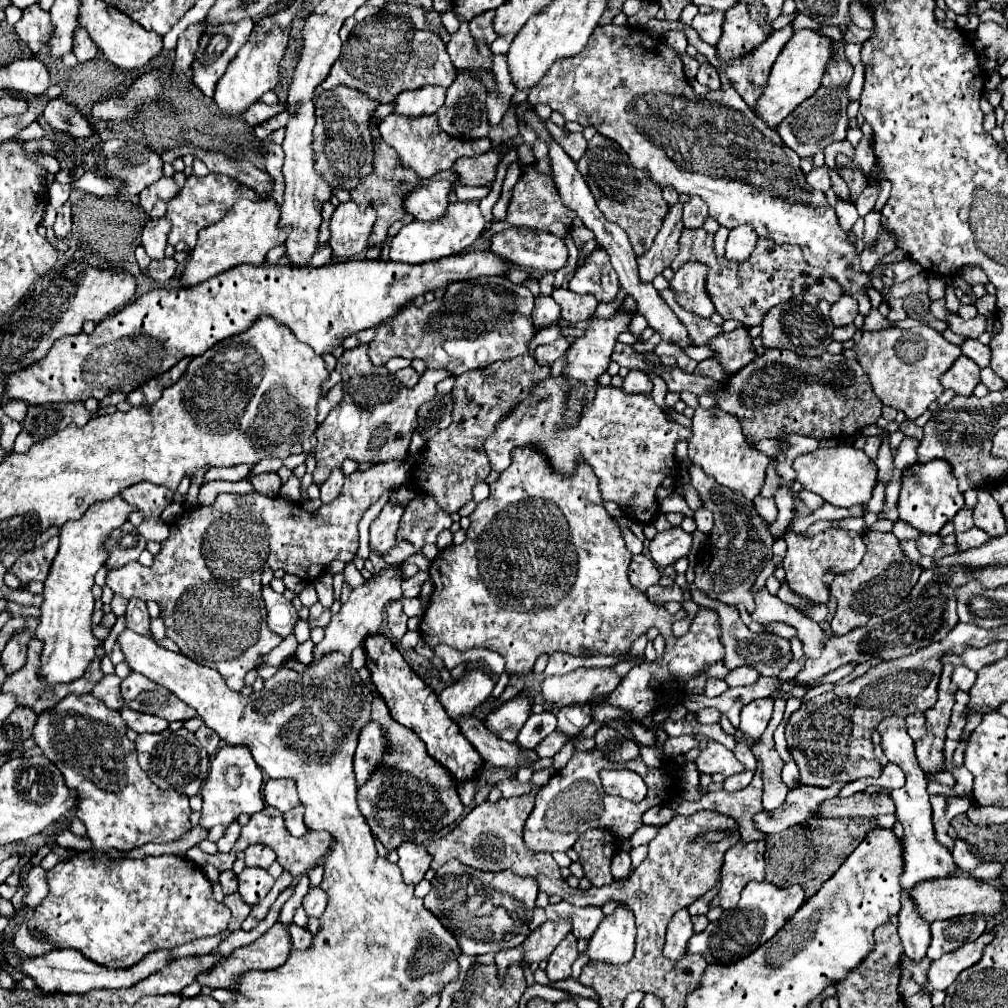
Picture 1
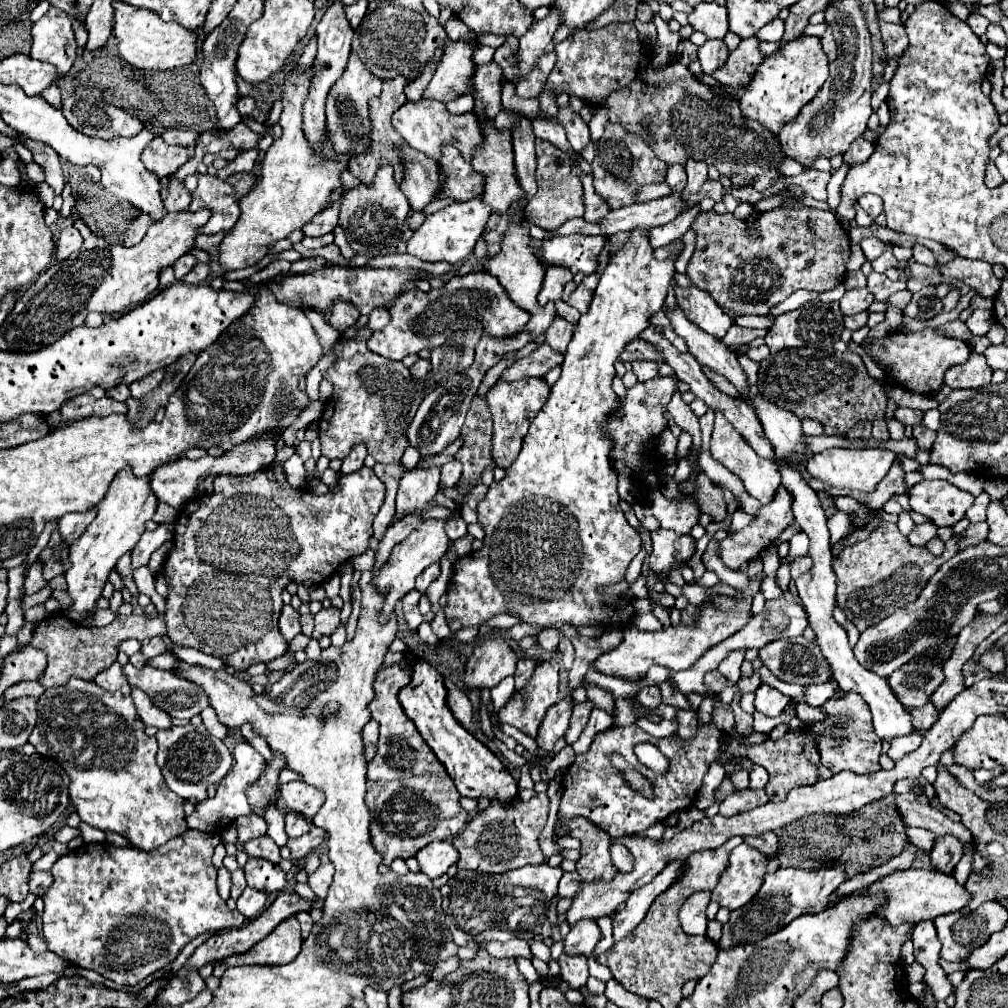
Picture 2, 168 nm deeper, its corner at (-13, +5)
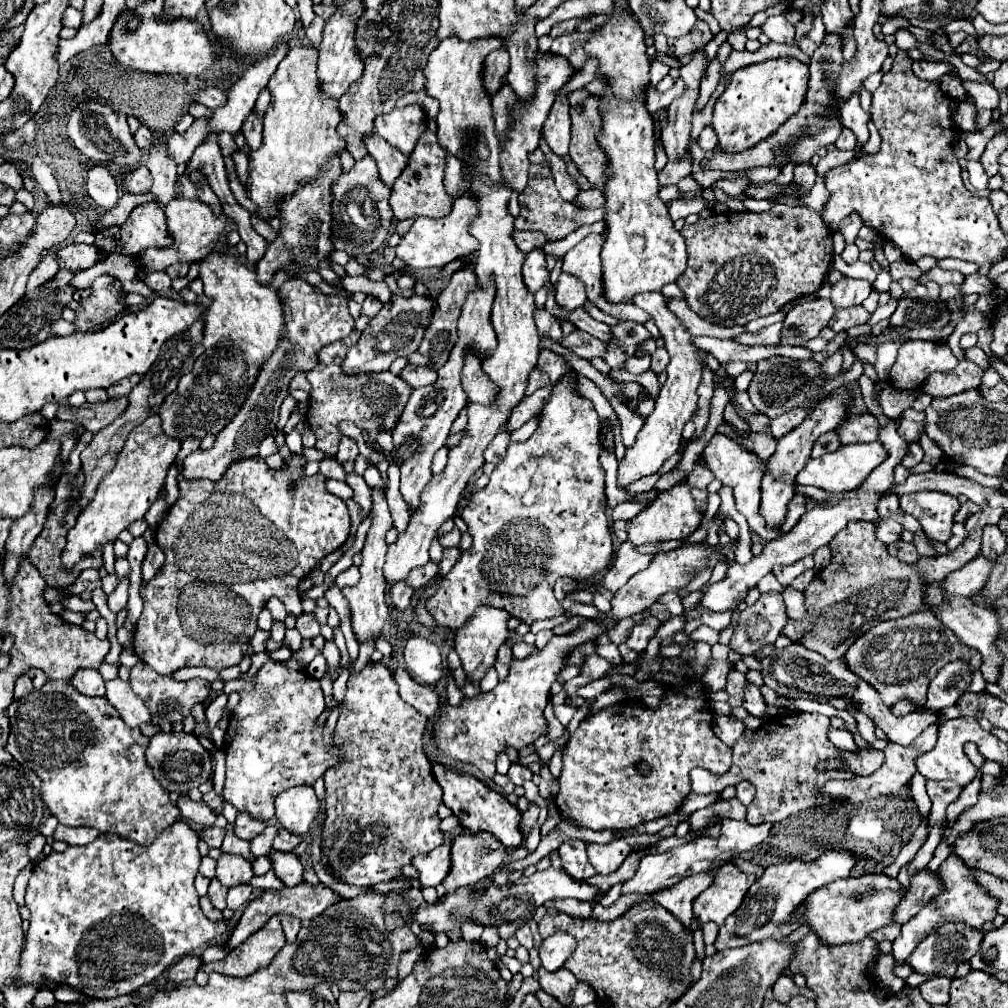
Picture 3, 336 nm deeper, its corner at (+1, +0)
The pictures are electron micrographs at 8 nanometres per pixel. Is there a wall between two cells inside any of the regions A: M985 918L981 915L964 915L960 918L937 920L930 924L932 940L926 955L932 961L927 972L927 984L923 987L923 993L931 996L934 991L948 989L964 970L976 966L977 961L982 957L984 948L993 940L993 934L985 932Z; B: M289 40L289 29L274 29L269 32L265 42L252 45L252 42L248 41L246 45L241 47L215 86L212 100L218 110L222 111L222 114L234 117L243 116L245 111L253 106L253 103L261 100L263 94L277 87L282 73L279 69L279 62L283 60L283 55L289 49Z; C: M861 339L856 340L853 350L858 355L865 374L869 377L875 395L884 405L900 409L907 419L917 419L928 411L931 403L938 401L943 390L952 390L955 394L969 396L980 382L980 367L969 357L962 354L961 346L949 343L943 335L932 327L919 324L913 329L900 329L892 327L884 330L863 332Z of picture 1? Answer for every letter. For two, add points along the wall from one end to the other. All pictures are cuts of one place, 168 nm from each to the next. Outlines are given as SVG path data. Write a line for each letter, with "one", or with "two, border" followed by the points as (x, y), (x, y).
A: two, border (984, 932), (974, 940), (959, 946), (955, 950), (945, 952), (932, 960)
B: one
C: two, border (961, 353), (940, 377), (940, 385), (944, 389)

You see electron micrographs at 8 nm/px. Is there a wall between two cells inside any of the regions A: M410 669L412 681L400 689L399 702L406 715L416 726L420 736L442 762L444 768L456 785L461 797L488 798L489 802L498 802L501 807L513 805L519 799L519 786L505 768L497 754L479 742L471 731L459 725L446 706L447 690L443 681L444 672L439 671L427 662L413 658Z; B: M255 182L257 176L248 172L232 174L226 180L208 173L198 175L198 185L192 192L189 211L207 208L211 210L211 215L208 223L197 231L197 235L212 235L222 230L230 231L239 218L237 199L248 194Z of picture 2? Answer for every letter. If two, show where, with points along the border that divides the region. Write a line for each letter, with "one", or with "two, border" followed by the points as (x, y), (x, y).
A: one
B: one

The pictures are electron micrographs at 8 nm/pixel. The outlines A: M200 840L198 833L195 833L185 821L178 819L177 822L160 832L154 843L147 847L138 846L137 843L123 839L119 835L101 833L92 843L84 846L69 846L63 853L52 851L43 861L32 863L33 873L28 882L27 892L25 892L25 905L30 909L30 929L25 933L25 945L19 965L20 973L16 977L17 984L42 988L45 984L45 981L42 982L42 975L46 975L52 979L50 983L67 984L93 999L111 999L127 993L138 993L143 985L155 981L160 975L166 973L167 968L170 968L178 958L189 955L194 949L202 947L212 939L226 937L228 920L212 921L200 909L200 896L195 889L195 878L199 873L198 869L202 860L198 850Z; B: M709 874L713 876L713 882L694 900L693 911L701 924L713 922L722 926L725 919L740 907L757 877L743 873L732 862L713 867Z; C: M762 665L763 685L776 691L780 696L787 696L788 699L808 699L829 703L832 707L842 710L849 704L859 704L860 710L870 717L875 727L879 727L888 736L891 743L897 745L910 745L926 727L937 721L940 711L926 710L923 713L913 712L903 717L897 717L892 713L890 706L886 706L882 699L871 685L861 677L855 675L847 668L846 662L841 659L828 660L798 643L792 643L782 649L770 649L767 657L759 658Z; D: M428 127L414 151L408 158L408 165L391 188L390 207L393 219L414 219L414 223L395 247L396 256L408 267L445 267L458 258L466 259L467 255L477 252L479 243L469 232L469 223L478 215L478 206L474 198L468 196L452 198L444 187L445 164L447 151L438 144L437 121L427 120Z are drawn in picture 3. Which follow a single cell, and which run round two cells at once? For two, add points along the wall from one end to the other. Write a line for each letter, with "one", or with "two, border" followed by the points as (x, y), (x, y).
A: one
B: one
C: one
D: two, border (455, 199), (452, 202), (451, 210), (444, 216), (420, 215), (413, 218)

